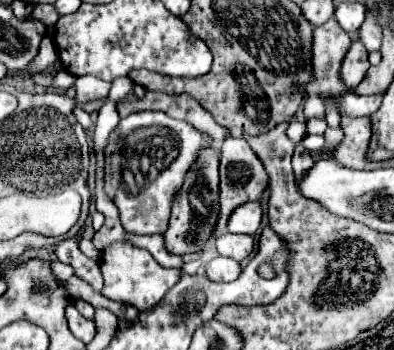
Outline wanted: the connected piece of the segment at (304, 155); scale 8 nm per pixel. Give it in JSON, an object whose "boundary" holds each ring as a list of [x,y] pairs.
{"boundary":[[[302,142],[296,144],[294,148],[294,156],[292,156],[292,168],[294,168],[294,176],[300,180],[300,176],[304,176],[304,172],[308,168],[312,168],[314,164],[314,158],[310,156],[310,152],[304,148]]]}

